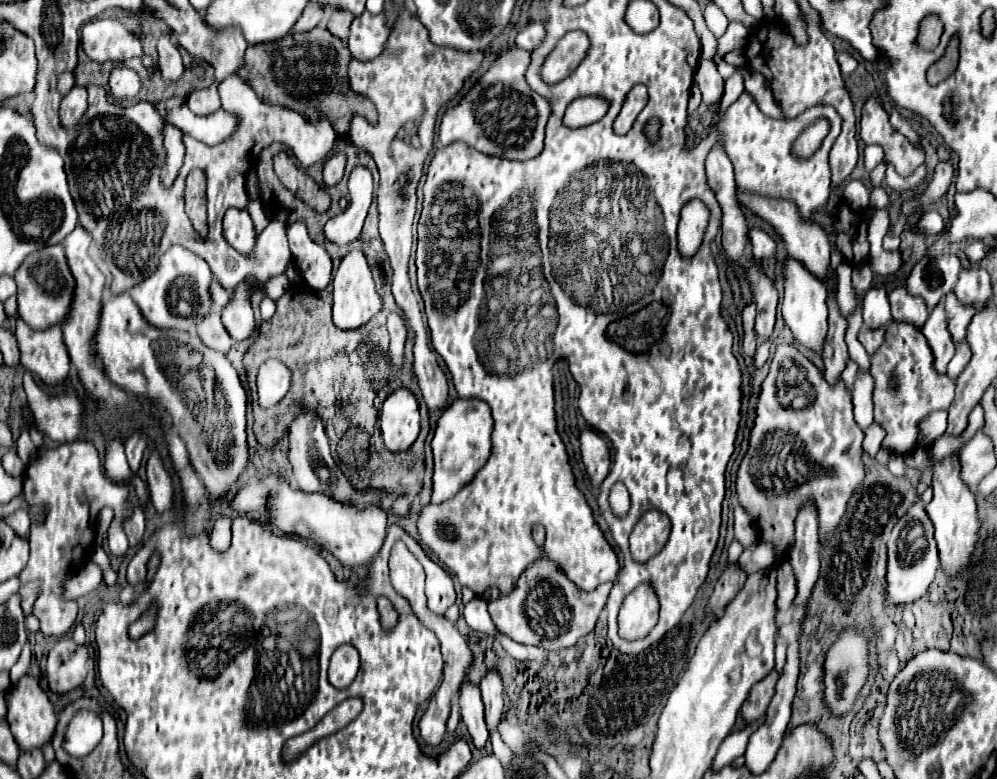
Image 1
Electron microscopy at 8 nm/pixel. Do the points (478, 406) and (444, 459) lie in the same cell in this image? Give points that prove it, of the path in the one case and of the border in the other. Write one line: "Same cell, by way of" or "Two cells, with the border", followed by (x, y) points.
Same cell, by way of (477, 417)

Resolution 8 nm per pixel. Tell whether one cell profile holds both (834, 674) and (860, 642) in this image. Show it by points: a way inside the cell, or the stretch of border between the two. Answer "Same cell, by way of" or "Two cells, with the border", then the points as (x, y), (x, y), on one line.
Same cell, by way of (844, 658)

